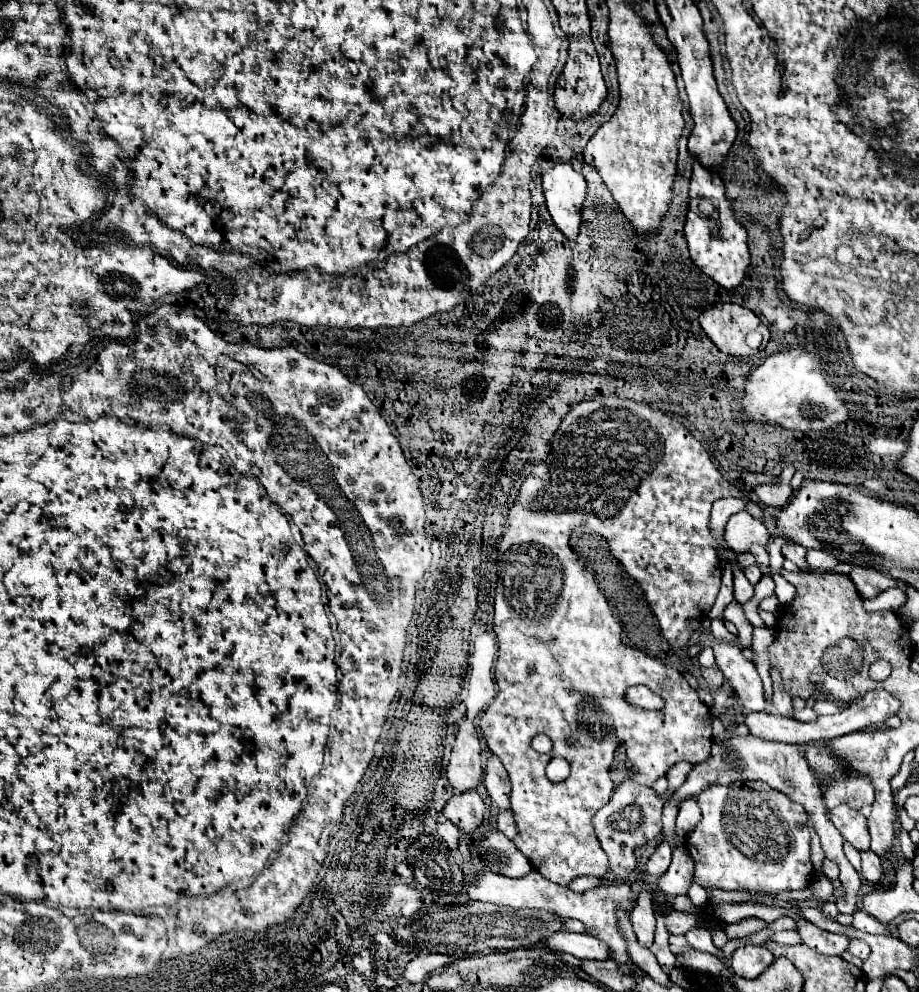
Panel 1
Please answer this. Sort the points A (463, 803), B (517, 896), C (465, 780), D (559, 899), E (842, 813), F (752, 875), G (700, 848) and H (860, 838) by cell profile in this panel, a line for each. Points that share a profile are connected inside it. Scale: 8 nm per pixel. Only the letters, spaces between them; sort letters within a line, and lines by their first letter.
A
B D
C
E H
F G

